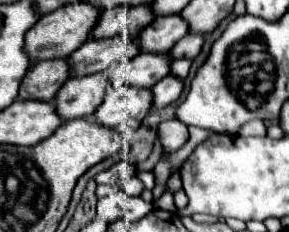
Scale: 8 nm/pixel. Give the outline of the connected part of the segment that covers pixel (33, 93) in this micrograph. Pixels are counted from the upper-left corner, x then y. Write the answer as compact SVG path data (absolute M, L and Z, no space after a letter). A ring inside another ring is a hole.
M47 59L37 61L25 75L19 91L19 99L55 99L61 85L71 77L71 67L67 59Z

